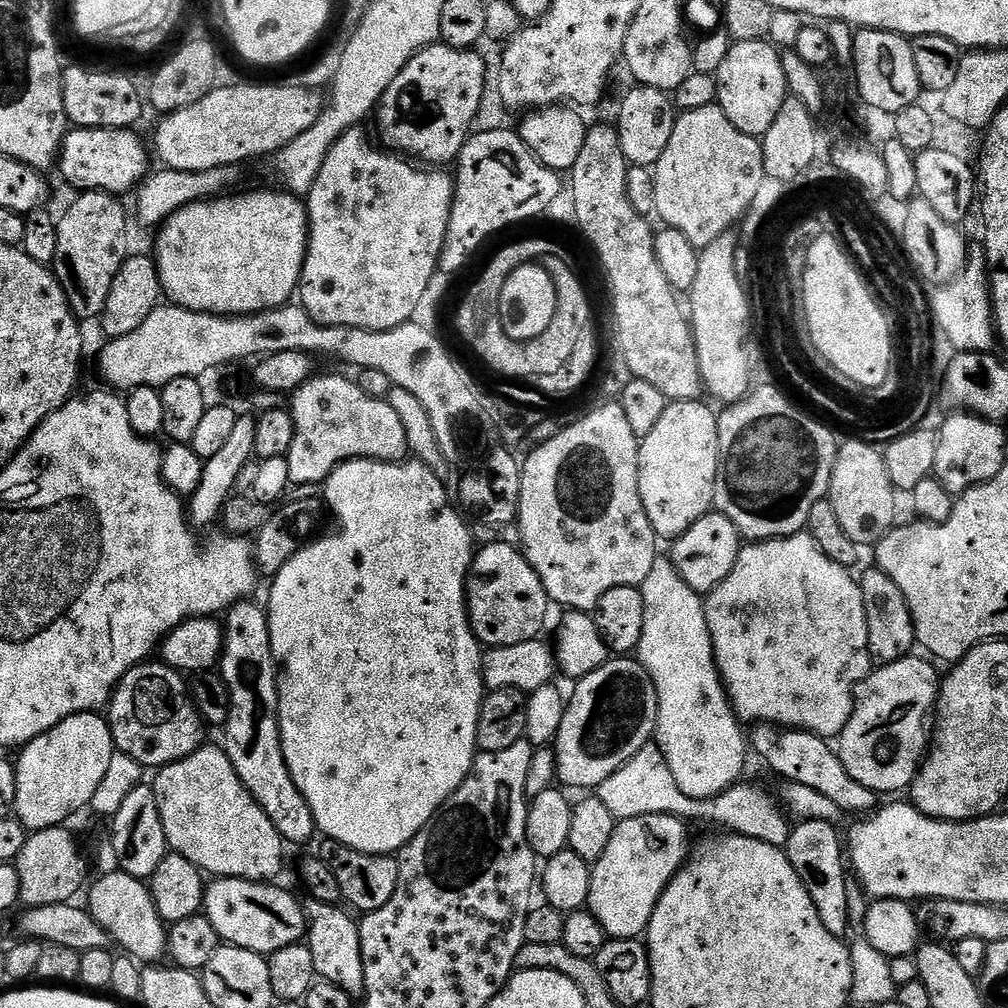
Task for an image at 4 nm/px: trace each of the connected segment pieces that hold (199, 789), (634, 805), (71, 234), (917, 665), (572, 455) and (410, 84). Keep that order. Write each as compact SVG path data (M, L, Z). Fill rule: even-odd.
M205 746L159 769L154 787L168 847L212 878L272 882L284 868L286 842L246 790L223 747Z
M649 742L642 746L642 750L638 750L638 754L634 754L634 758L630 758L630 762L626 762L626 766L614 770L614 774L610 774L610 778L600 784L598 795L606 805L606 810L610 810L617 821L642 818L650 814L679 816L685 822L705 820L708 824L717 824L720 827L717 829L725 833L785 847L792 828L783 809L766 791L744 783L737 782L709 800L690 798L682 794L674 774L670 774L670 766L666 766L666 758L660 747L655 742Z
M81 191L77 200L59 217L58 254L54 271L70 302L72 312L81 322L99 321L104 315L106 298L118 270L130 255L128 249L128 216L115 195L100 191Z
M909 654L898 662L890 662L869 672L868 677L856 687L856 705L838 737L840 761L842 766L846 766L850 778L854 778L854 782L862 782L862 786L877 794L911 789L930 747L930 717L940 697L942 676L936 673L937 665L931 659L916 655Z
M606 402L601 408L593 410L589 416L576 420L572 425L561 427L556 437L544 445L536 446L532 453L525 455L520 470L520 515L518 517L518 529L520 528L520 540L522 551L530 566L538 574L542 586L546 590L549 601L553 605L561 604L561 609L573 612L591 613L598 606L602 594L606 590L614 590L618 586L630 586L639 588L642 582L646 582L646 574L650 574L650 566L654 566L658 549L658 537L652 528L650 518L646 518L646 510L642 506L642 494L638 490L638 470L640 469L640 440L630 430L630 422L626 422L626 410L622 410L619 402Z
M437 42L429 44L390 82L386 94L380 100L374 113L376 128L380 131L379 143L385 149L405 158L420 156L419 163L424 166L448 166L459 157L462 146L474 131L472 123L480 112L484 100L484 83L488 80L488 68L479 56L479 51L451 48L449 44Z

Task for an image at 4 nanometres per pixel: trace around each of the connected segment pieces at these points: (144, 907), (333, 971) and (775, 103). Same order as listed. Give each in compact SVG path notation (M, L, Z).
M119 870L108 872L92 889L89 887L86 907L93 918L108 929L113 941L121 944L127 955L140 962L160 962L170 948L170 932L152 901L149 885L135 880L130 874Z
M309 899L306 904L306 915L308 917L306 943L309 950L312 951L314 970L316 971L317 977L322 980L328 980L334 986L346 990L346 994L350 994L354 998L360 998L363 997L364 987L366 986L366 970L362 966L360 926L355 919L352 921L347 914L349 915L343 907L334 904L323 904L317 900Z
M768 40L758 42L735 42L726 62L715 72L718 94L718 107L724 111L726 118L742 130L742 134L762 138L770 130L778 110L790 98L786 70L782 70L782 52Z

